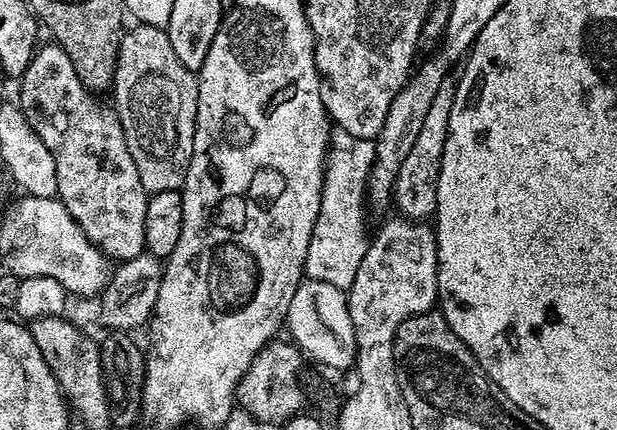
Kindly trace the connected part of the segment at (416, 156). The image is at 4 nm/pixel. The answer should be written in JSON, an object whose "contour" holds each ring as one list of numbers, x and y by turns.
{"contour":[[451,78,441,82,441,90,437,90,429,111,425,113,425,122,421,122,421,130,413,147,409,149,409,154,405,154,405,162,401,162,393,193,393,204,394,207,399,207,400,217,427,222,435,215,437,182,441,174,441,158,445,154,445,138,449,134,449,114,453,114,455,85,456,81]]}

